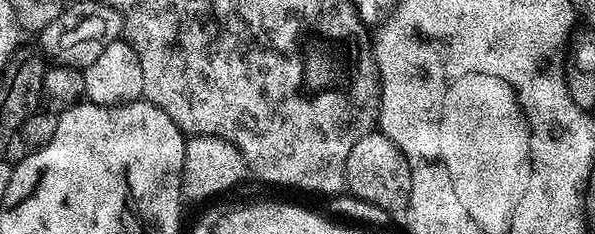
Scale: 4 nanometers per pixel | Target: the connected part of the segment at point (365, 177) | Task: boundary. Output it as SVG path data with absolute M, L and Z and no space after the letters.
M367 132L353 146L353 150L349 150L345 174L345 188L350 195L365 198L365 202L373 202L373 206L381 206L381 210L392 214L402 213L406 209L411 193L409 162L384 132Z

